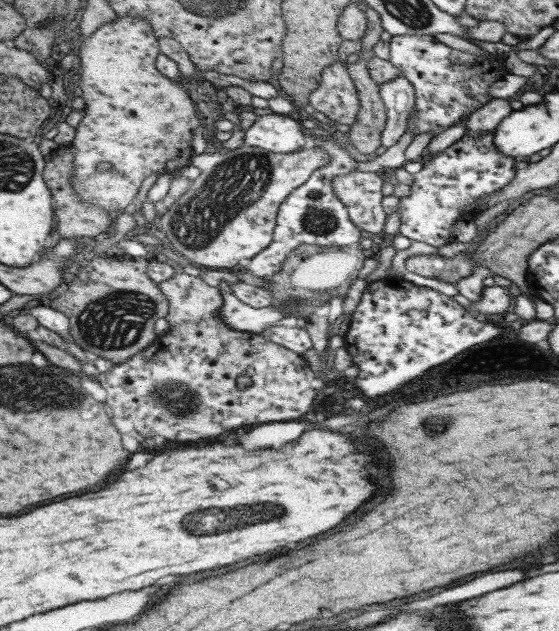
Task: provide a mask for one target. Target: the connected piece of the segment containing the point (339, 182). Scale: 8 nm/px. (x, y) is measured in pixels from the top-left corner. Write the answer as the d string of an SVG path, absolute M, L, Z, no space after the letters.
M355 169L335 177L335 192L347 206L351 220L370 233L383 233L387 226L388 215L381 206L385 188L386 183L377 172Z

